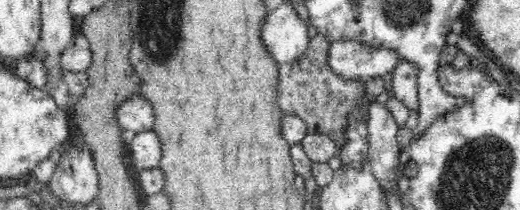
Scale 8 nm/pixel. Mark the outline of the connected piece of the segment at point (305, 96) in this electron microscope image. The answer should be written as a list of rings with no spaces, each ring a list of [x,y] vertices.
[[[321,34],[315,35],[309,41],[305,53],[289,63],[279,64],[279,96],[277,104],[287,115],[297,116],[307,124],[307,131],[311,133],[342,133],[349,127],[347,116],[355,105],[366,95],[366,85],[360,81],[346,81],[329,66],[329,51],[331,42]]]

